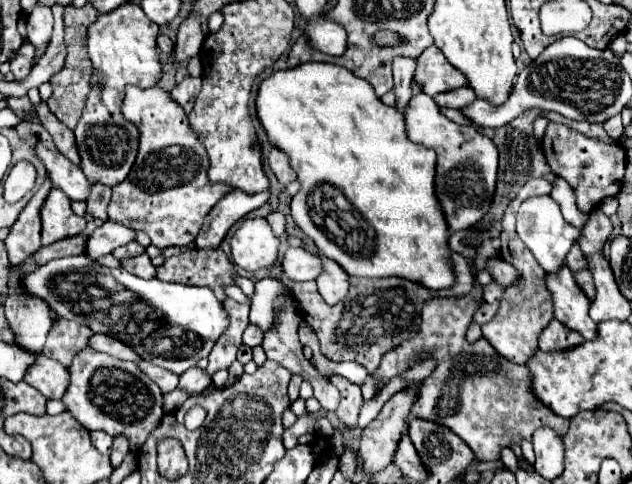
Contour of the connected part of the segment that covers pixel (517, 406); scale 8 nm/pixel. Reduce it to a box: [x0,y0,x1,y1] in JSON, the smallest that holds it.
[374,296,570,460]

